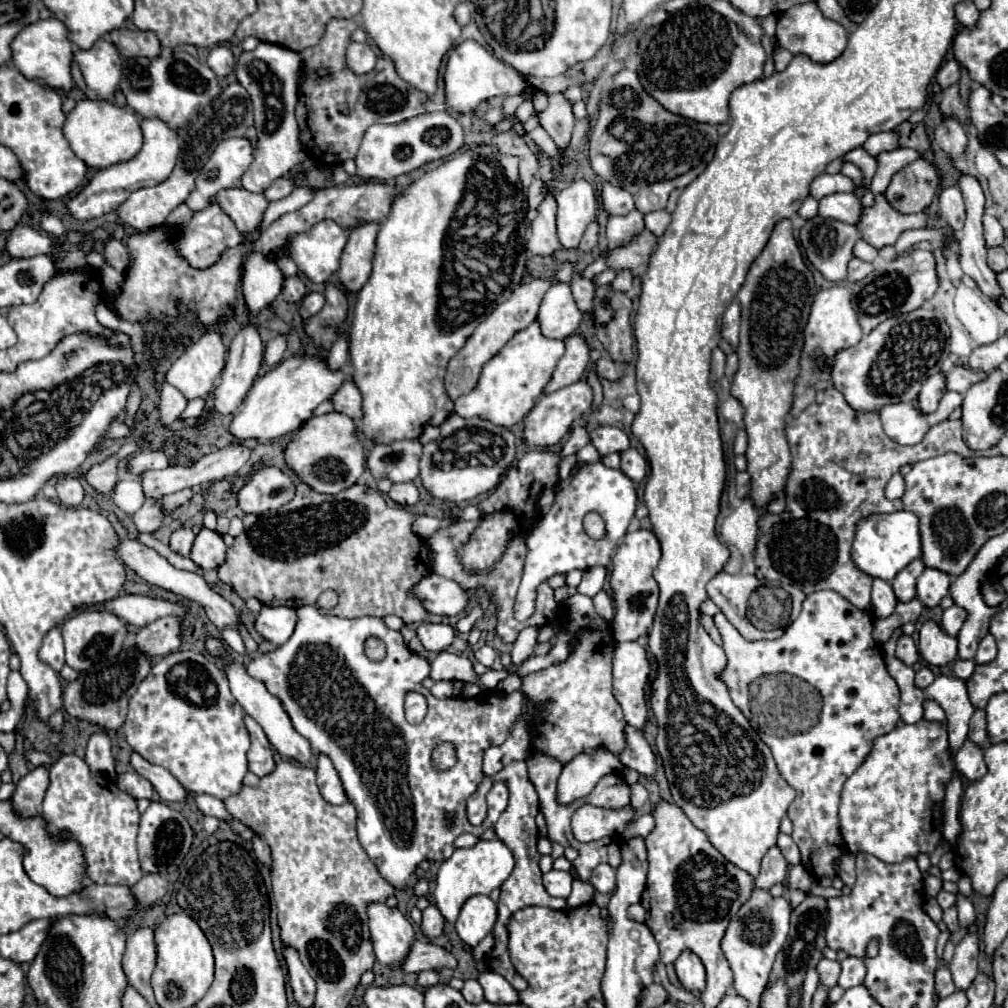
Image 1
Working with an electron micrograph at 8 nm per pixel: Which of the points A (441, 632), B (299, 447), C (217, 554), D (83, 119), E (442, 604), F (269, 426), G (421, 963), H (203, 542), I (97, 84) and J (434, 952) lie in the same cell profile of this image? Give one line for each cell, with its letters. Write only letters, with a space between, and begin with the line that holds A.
A
B
C H
D
E
F
G J
I

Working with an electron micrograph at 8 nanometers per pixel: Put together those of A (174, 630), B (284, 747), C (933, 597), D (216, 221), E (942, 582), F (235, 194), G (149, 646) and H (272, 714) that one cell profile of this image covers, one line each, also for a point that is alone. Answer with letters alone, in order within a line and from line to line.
A G
B H
C E
D
F

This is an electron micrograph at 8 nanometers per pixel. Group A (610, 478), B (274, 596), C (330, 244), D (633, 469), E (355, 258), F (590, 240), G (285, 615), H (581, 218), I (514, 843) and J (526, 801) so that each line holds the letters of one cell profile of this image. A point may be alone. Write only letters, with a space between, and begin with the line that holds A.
A
B
C
D
E
F
G
H
I J

